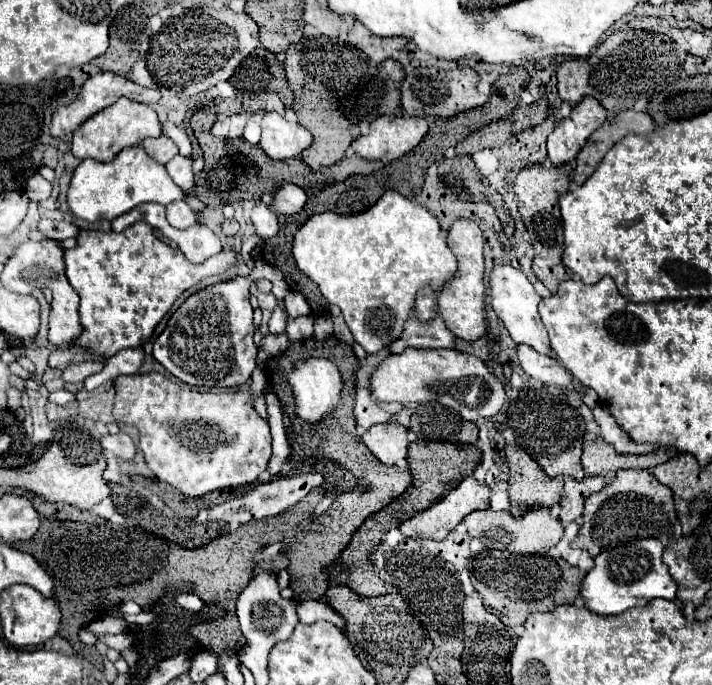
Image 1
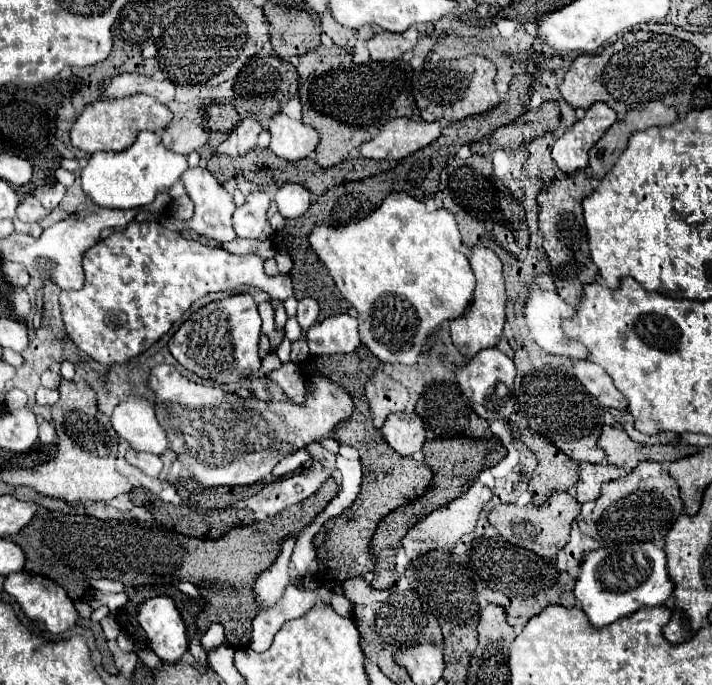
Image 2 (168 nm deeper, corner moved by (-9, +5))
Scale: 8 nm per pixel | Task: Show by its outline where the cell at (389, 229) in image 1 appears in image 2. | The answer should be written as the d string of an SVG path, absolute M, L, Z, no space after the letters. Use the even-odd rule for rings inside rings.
M389 193L377 211L353 225L343 225L341 229L319 225L309 235L309 243L329 269L337 289L359 311L359 337L381 363L417 363L417 357L429 349L427 339L445 321L461 317L473 301L475 277L461 251L463 241L453 215L447 209L429 213L421 201L407 193Z

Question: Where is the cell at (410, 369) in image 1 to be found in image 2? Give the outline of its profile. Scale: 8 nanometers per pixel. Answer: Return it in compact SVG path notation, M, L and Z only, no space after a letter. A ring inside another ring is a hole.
M483 349L481 353L477 353L471 361L465 363L465 367L455 369L457 373L457 381L459 387L463 389L463 393L469 397L473 409L487 421L497 421L497 419L505 419L511 411L513 411L513 401L511 395L505 397L497 397L497 385L505 385L507 389L513 389L513 379L515 379L515 363L501 353L499 349Z

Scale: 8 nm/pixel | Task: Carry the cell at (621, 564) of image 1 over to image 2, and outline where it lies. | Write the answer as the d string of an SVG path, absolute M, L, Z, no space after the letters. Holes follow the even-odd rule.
M643 541L637 545L617 545L611 549L585 551L573 595L581 603L589 623L597 629L611 625L617 619L639 611L641 607L665 605L673 595L673 585L669 585L667 575L665 551L653 543Z

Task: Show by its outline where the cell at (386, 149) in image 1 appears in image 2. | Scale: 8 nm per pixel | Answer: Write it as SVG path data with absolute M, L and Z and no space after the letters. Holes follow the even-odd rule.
M407 117L385 123L375 139L363 143L359 153L365 159L405 159L407 155L427 147L441 135L439 123L413 121Z

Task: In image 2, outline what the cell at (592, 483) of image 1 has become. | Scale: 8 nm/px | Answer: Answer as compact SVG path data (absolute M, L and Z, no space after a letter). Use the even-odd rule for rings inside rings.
M581 463L581 477L577 481L577 501L595 501L601 495L601 485L619 477L619 467L601 463Z

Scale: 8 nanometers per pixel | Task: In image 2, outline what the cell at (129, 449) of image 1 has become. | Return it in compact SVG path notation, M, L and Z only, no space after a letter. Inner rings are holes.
M127 449L125 459L127 459L131 465L139 467L145 475L151 475L151 477L157 477L157 475L161 473L161 469L163 469L161 457L157 457L157 455L153 455L153 453L133 453L133 449Z

